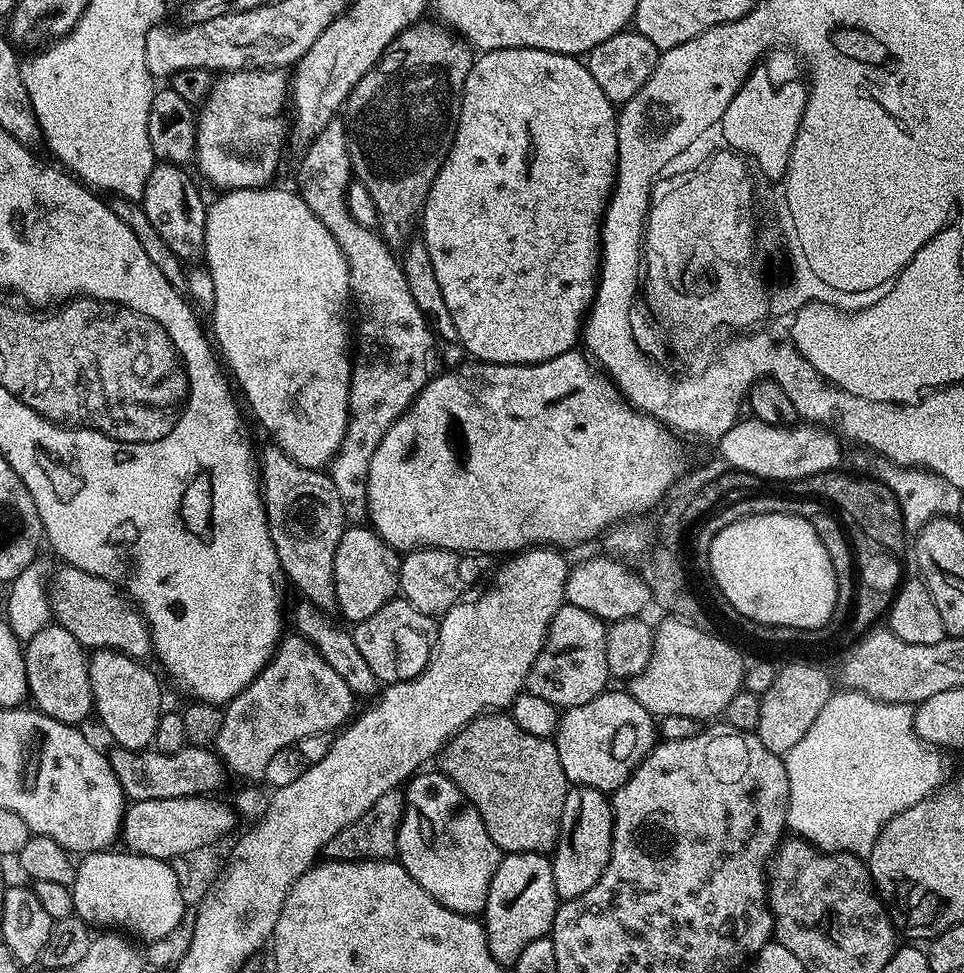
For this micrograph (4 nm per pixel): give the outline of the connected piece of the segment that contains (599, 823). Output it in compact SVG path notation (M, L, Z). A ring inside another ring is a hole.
M583 786L569 787L566 802L562 806L560 837L551 857L554 874L554 890L561 901L573 900L598 878L610 862L612 853L612 802L605 793Z

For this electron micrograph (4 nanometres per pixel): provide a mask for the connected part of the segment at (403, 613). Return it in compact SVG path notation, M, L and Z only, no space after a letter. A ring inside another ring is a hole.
M393 598L374 610L368 618L359 621L350 633L354 645L358 646L359 653L366 658L366 663L373 670L377 681L389 685L413 680L428 667L437 631L433 617L422 614L422 610L414 610L408 600Z

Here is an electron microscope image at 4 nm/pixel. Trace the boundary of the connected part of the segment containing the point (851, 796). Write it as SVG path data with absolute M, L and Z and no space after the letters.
M840 690L832 695L826 702L826 706L822 706L822 714L818 714L818 718L814 718L814 726L810 726L810 730L806 730L802 742L798 742L798 746L794 746L783 757L788 775L787 827L791 831L793 828L796 831L793 833L799 839L808 841L813 848L819 848L821 852L849 852L852 856L867 858L872 853L872 847L878 838L878 834L886 826L886 822L890 822L890 818L902 814L902 810L910 810L910 806L914 806L918 802L929 799L946 780L944 777L944 760L940 757L943 755L933 745L925 744L916 735L916 730L912 727L913 715L913 709L907 704L887 704L855 690Z

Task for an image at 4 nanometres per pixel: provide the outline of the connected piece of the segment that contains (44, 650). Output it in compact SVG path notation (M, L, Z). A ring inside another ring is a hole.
M47 624L25 643L23 649L29 697L33 705L58 722L83 725L83 720L94 712L89 688L89 659L84 646L64 627Z

